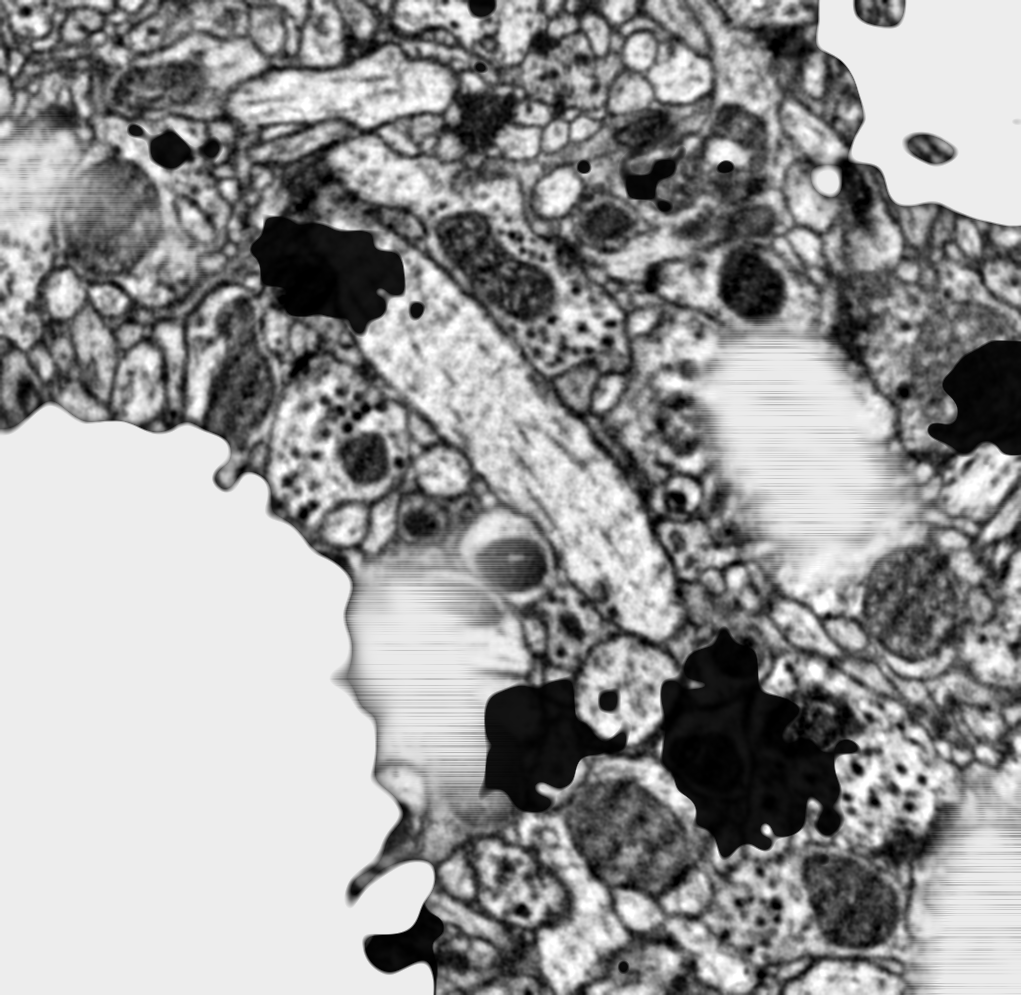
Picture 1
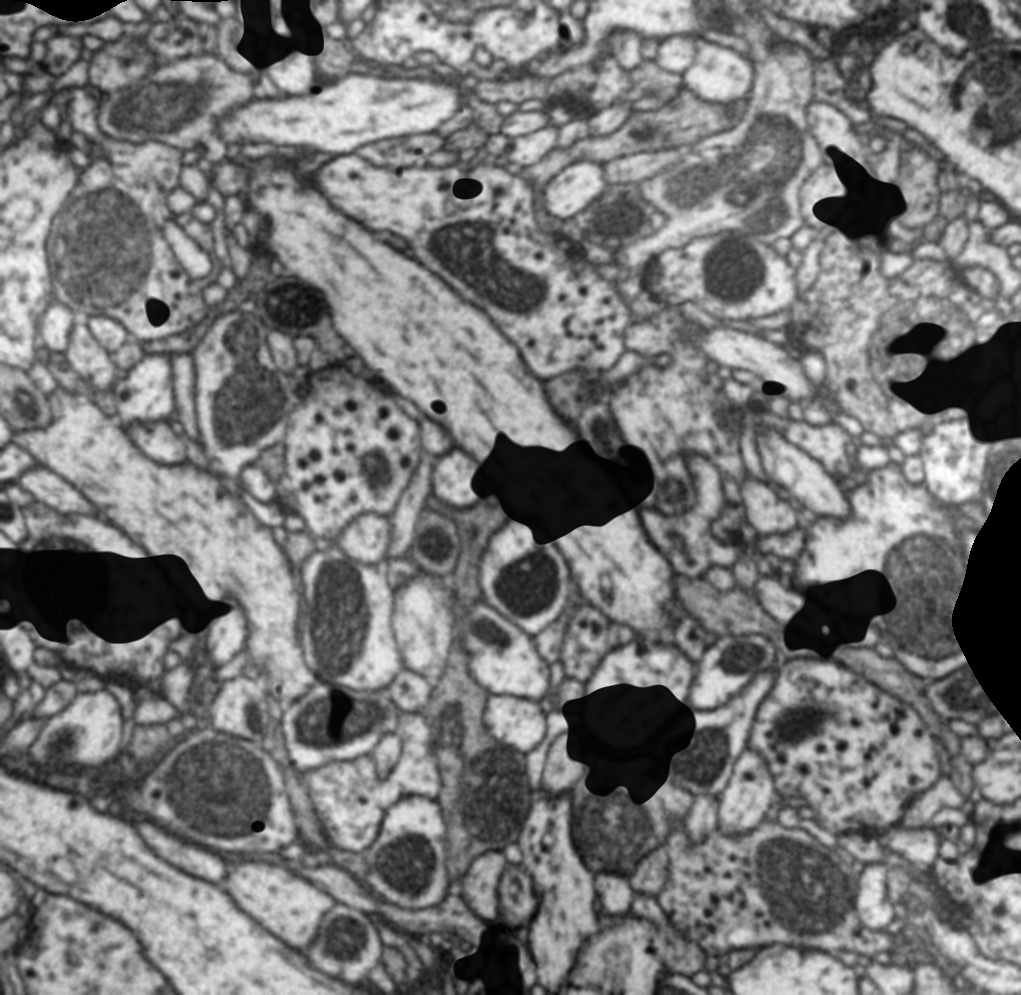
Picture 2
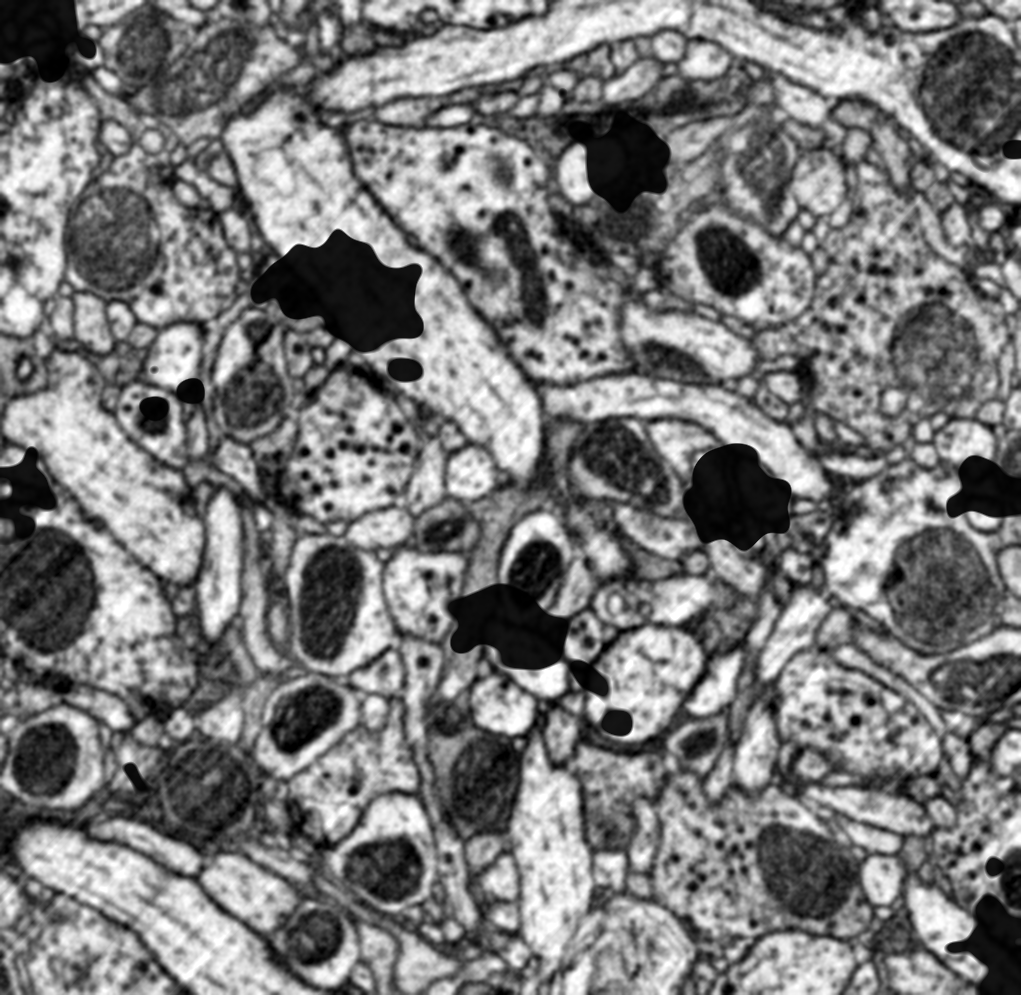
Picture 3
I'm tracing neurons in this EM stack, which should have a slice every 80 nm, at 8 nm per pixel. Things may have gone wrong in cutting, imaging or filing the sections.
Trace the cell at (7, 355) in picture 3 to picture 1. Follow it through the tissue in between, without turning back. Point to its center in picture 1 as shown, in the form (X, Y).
(27, 403)

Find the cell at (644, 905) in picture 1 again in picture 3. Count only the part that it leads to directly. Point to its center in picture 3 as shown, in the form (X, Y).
(610, 868)

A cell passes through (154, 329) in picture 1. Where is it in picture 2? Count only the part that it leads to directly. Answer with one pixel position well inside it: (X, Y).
(183, 365)

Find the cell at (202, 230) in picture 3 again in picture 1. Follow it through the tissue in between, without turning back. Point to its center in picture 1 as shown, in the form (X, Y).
(116, 219)

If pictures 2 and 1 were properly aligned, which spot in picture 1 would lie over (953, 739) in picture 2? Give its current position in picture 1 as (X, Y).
(954, 740)

